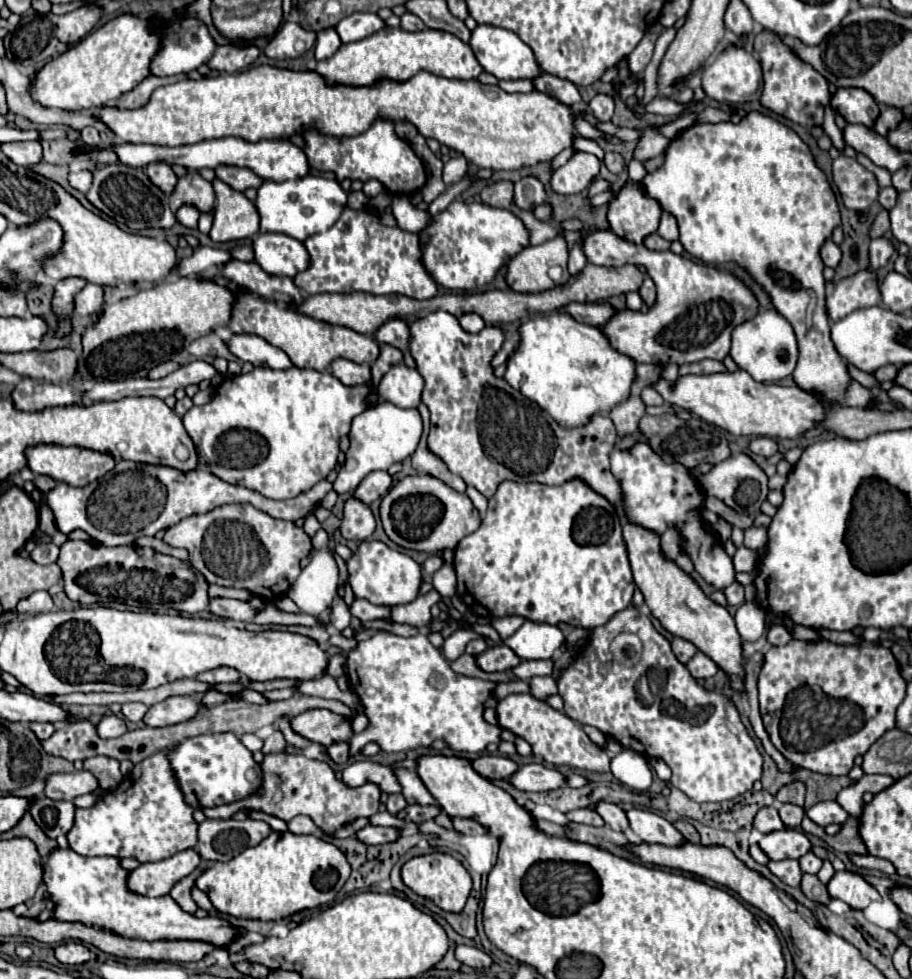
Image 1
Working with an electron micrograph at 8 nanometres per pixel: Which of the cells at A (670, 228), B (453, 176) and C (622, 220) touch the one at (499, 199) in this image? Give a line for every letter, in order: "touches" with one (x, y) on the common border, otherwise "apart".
A: apart
B: apart
C: apart

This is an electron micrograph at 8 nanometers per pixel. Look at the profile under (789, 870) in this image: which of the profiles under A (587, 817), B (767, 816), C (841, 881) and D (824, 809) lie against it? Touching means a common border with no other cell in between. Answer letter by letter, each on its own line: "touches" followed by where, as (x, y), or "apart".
A: apart
B: apart
C: apart
D: apart

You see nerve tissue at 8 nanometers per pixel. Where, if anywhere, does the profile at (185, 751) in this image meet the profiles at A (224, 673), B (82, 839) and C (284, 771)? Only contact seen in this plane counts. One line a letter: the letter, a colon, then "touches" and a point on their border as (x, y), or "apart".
A: apart
B: touches (177, 782)
C: touches (240, 799)

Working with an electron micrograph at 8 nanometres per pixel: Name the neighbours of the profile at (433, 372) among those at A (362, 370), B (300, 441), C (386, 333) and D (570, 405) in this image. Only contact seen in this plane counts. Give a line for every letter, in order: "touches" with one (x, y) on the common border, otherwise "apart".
A: apart
B: apart
C: touches (410, 335)
D: touches (546, 411)

